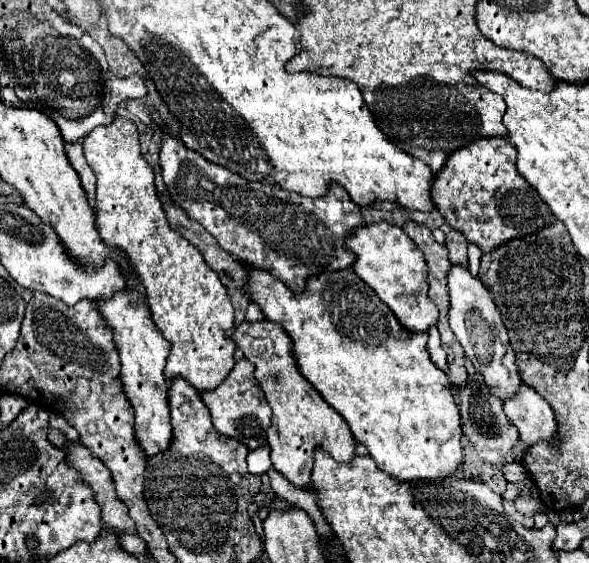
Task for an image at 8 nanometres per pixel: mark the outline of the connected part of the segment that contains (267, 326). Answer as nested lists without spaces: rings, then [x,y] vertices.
[[[243,321],[241,325],[237,325],[233,339],[237,347],[243,349],[245,359],[255,365],[255,379],[259,381],[267,403],[273,409],[271,427],[267,429],[273,469],[283,473],[283,477],[289,479],[295,487],[311,491],[311,469],[317,447],[329,453],[337,463],[351,463],[357,457],[357,441],[349,433],[347,421],[331,405],[325,403],[319,391],[315,391],[303,375],[299,375],[291,353],[291,339],[283,331],[283,327],[271,321]]]

